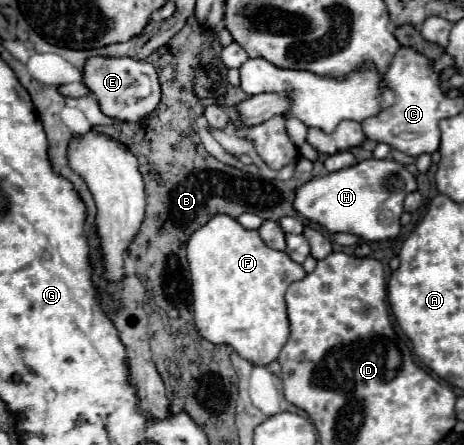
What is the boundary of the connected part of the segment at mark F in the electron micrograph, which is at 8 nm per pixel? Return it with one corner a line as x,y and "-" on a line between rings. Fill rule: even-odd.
225,213
211,217
205,225
193,231
187,243
187,259
191,267
193,317
199,333
211,343
231,345
243,359
249,359
253,365
269,365
271,361
275,361
289,337
285,291
293,281
305,277
303,267
291,261
285,251
267,247
257,231
241,227
237,219

